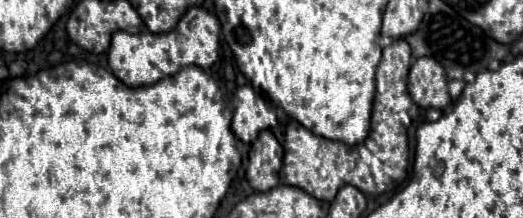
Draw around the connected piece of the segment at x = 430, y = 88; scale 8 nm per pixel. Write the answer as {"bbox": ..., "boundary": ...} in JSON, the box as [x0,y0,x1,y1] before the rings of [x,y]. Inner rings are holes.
{"bbox":[407,58,451,108],"boundary":[[[419,58],[411,70],[407,88],[411,98],[421,108],[447,108],[451,104],[451,96],[447,92],[445,70],[433,58]]]}

